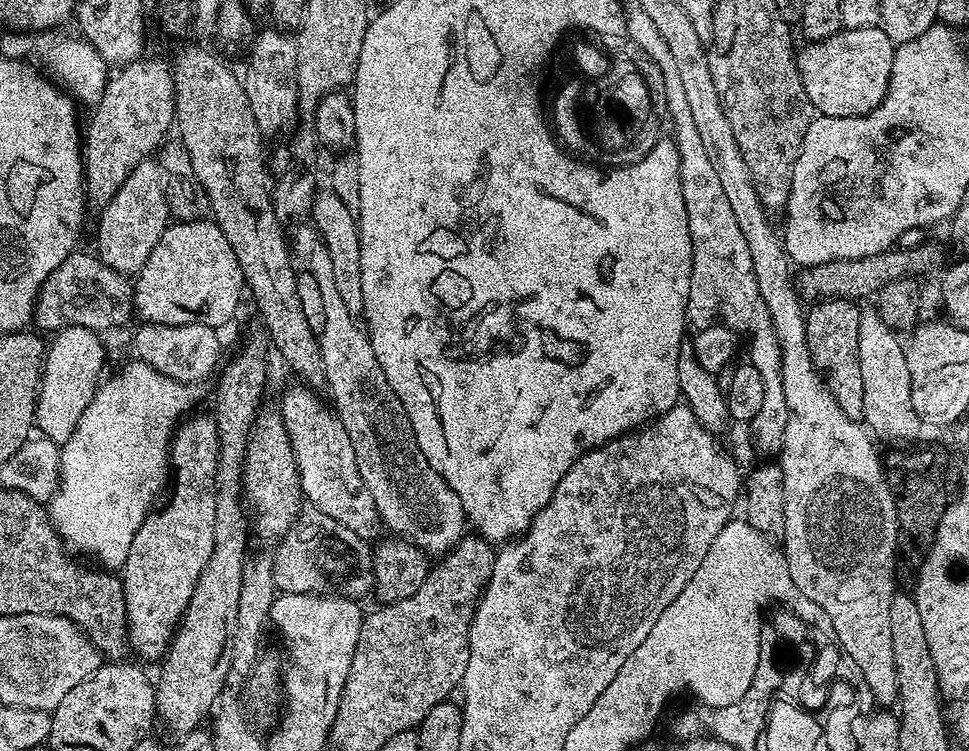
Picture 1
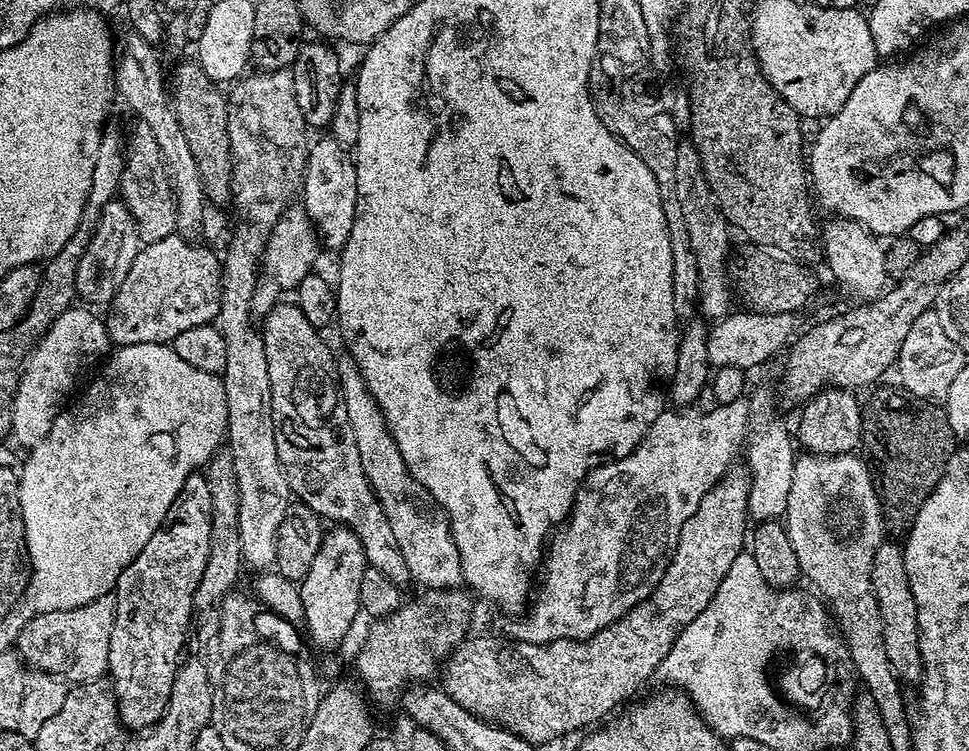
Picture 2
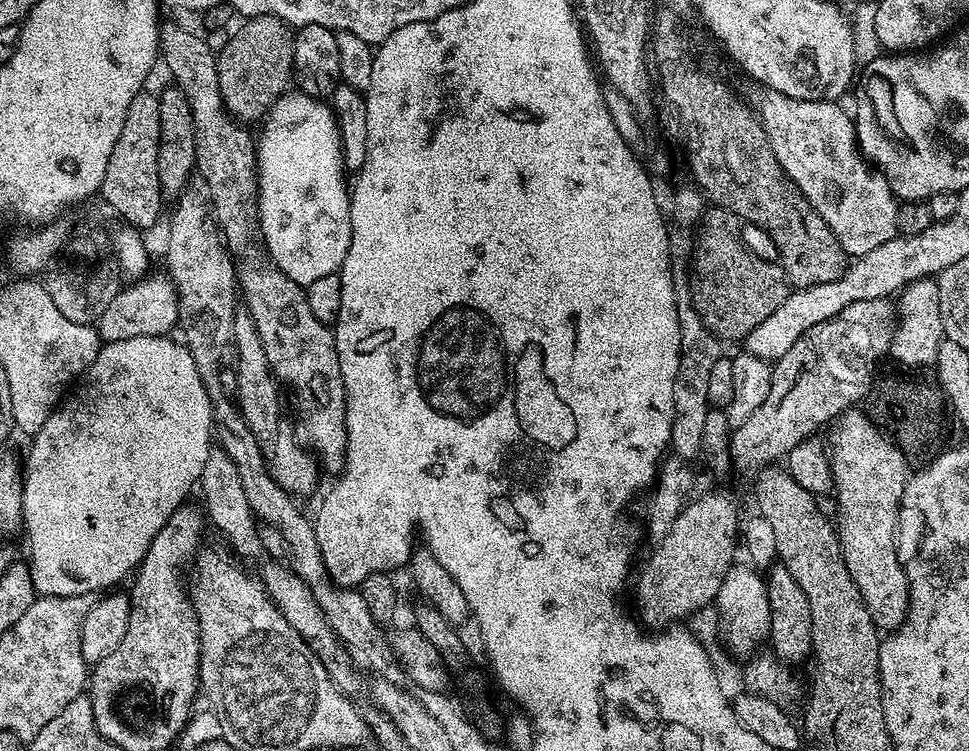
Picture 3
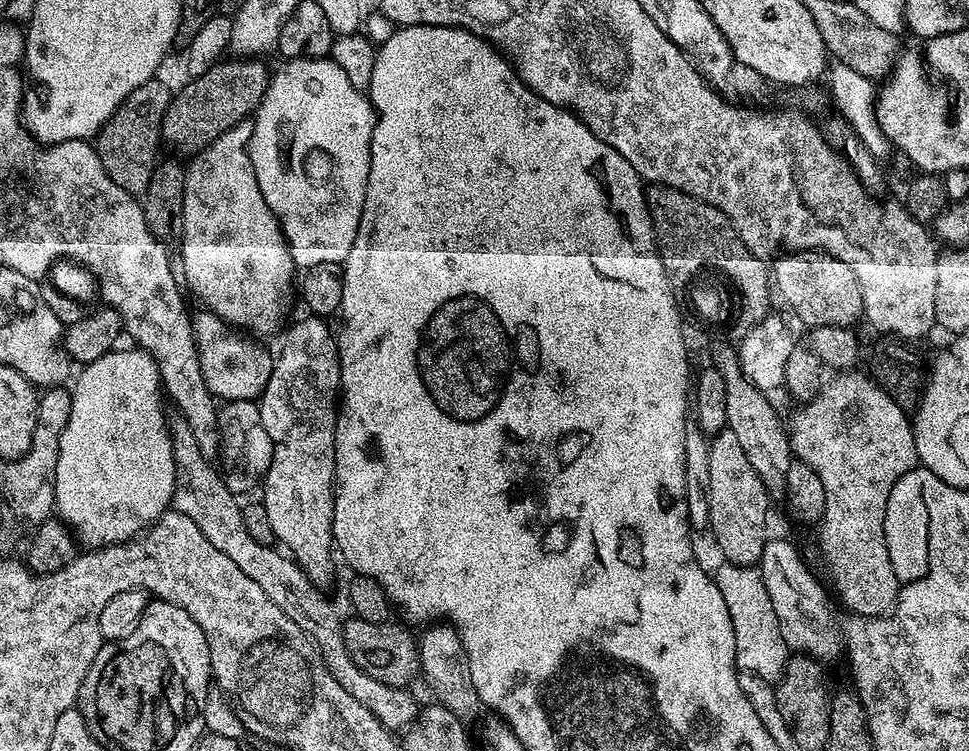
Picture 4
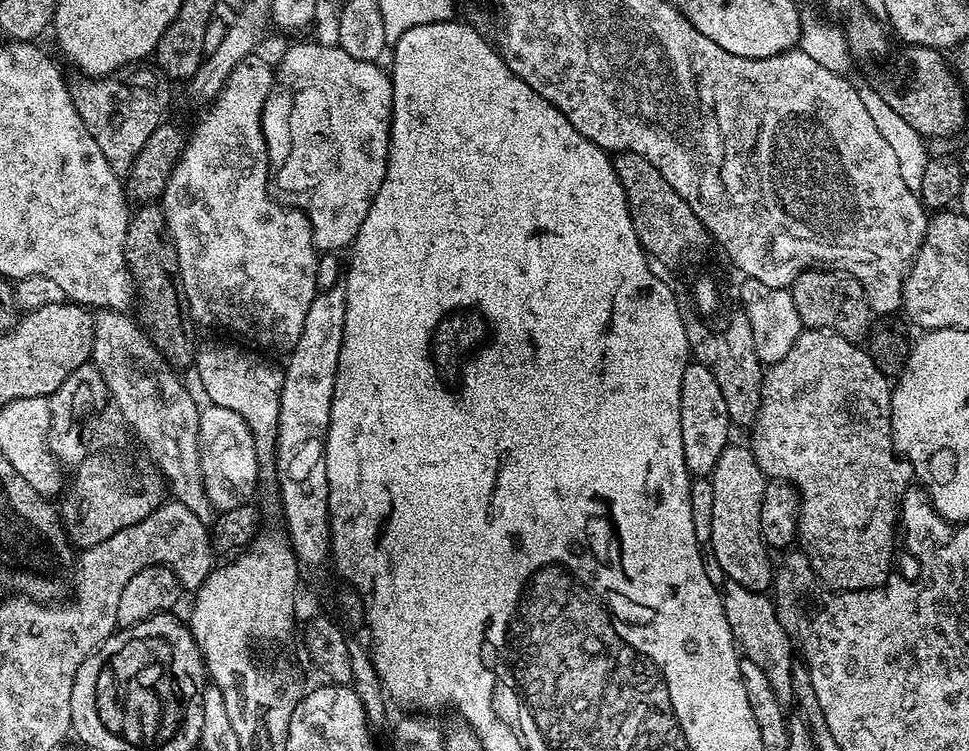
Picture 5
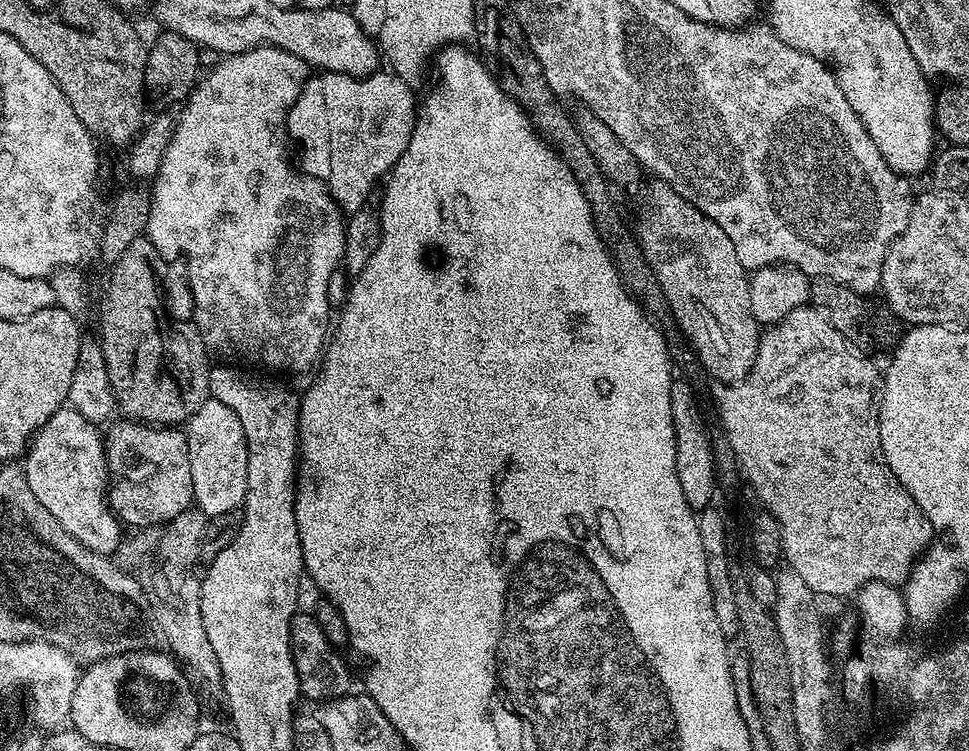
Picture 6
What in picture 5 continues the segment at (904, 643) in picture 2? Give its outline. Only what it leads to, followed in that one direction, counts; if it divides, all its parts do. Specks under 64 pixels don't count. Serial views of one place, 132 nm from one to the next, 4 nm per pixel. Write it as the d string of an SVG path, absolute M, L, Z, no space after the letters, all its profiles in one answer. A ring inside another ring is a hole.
M809 328L801 331L799 338L796 339L796 345L790 350L790 354L786 354L786 358L782 358L777 364L771 365L763 373L762 383L760 385L760 408L756 412L756 423L751 425L750 432L752 432L752 441L750 447L756 453L756 461L761 470L764 471L765 477L773 480L788 480L796 487L797 492L800 493L800 521L798 522L798 544L802 549L808 561L812 564L812 568L817 574L817 577L827 587L841 592L857 592L858 590L866 590L867 588L878 588L882 584L887 584L890 579L890 573L894 568L894 557L898 551L898 521L900 519L900 501L904 499L910 485L913 483L914 477L912 474L912 467L910 462L901 458L892 441L892 389L893 385L890 383L889 377L882 374L882 370L878 370L878 366L874 366L874 362L870 358L870 354L863 347L857 346L853 341L848 340L844 336L840 336L837 332L829 332L827 328Z

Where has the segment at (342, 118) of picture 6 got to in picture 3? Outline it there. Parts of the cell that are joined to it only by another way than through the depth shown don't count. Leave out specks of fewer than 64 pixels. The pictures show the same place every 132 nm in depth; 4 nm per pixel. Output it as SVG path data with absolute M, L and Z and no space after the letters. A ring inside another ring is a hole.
M292 90L287 93L284 93L279 99L276 100L275 104L272 105L269 109L268 115L265 117L265 120L262 124L263 130L261 136L258 136L257 141L257 204L259 206L259 216L260 216L260 235L262 239L262 243L265 247L265 251L268 253L268 256L271 258L272 263L276 268L282 270L284 274L288 278L290 278L294 282L298 282L300 287L306 288L310 284L310 282L314 282L315 279L324 278L330 273L337 273L341 265L344 264L344 260L346 258L346 254L349 252L350 246L350 238L352 237L352 227L350 226L350 206L349 206L349 198L351 196L348 182L345 182L344 176L346 177L343 161L341 156L341 144L340 144L340 134L338 132L337 119L335 117L335 111L321 99L318 99L315 96L308 96L299 90Z

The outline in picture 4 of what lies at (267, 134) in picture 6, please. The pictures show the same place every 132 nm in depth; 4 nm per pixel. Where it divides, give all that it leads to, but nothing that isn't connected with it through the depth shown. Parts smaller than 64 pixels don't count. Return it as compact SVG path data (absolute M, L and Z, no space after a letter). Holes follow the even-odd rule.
M251 119L243 120L187 161L182 223L184 241L180 244L180 256L184 259L184 276L193 294L204 303L203 307L233 328L257 334L279 330L284 320L284 311L288 308L288 291L291 288L293 291L298 267L291 258L278 218L266 204L255 178L248 153L252 126Z

